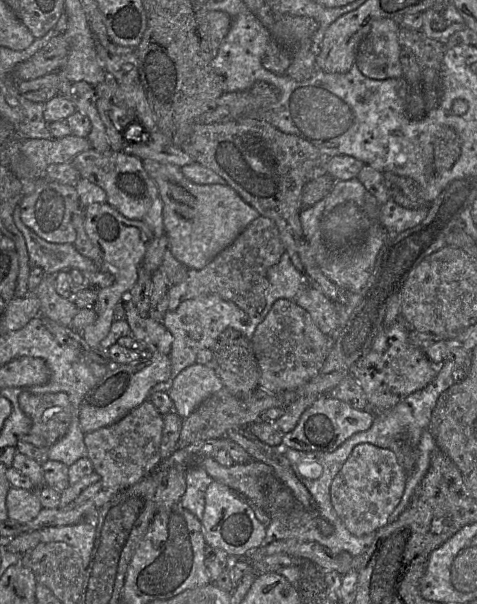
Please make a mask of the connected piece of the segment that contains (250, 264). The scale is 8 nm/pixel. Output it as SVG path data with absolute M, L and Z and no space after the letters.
M260 215L203 269L189 269L183 282L170 286L168 311L176 310L185 300L216 294L226 301L235 303L247 314L261 313L269 286L267 271L279 262L285 251L275 222Z

